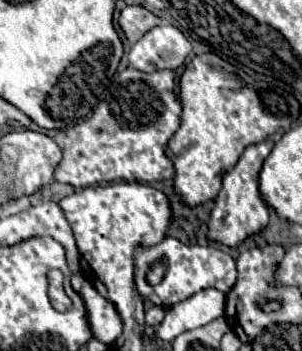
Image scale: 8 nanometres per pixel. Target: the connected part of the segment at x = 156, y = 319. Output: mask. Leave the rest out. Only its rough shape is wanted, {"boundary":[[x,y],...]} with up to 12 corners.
{"boundary":[[149,307],[147,325],[157,327],[165,315],[163,307]]}

